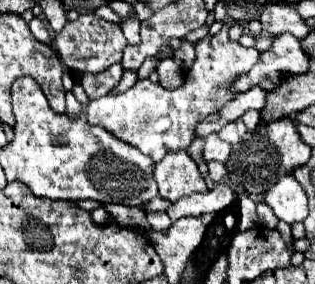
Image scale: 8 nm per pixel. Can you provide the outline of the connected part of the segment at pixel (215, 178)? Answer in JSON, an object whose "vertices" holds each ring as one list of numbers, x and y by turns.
{"vertices":[[212,160,212,162,208,162,206,166,208,166,208,176,210,176,212,182,220,182,220,180,226,176,226,172,228,172,224,162,216,162,216,160]]}

